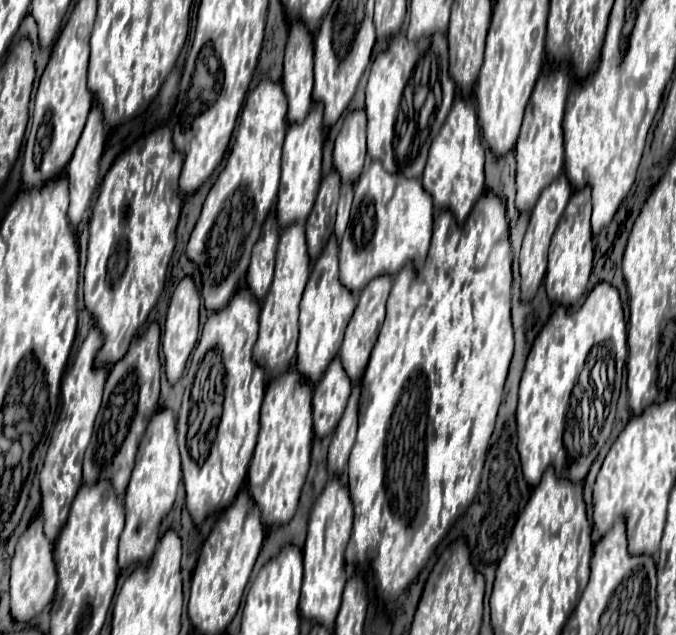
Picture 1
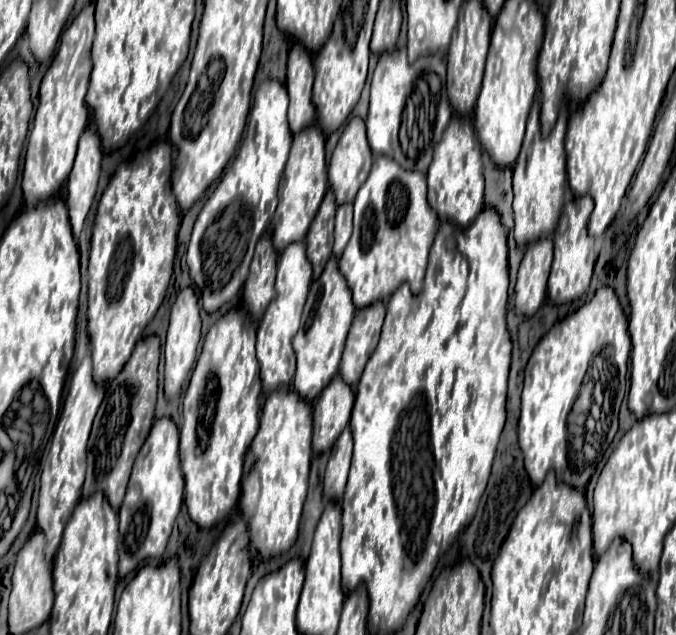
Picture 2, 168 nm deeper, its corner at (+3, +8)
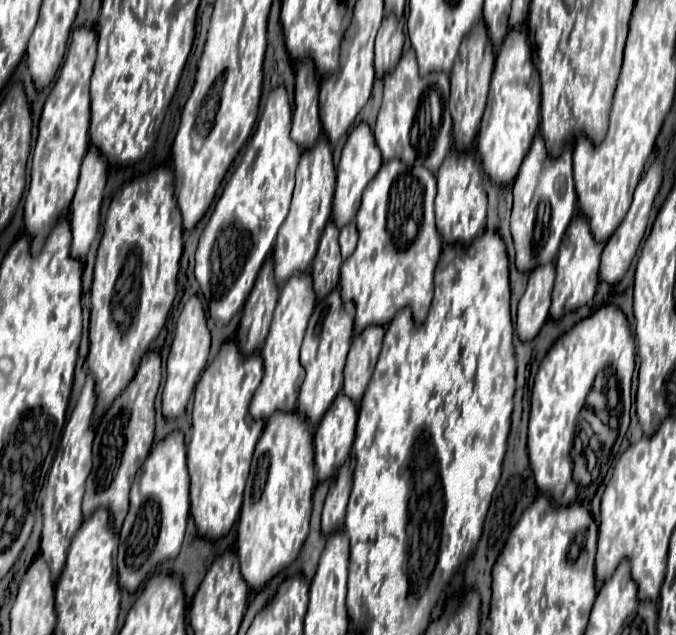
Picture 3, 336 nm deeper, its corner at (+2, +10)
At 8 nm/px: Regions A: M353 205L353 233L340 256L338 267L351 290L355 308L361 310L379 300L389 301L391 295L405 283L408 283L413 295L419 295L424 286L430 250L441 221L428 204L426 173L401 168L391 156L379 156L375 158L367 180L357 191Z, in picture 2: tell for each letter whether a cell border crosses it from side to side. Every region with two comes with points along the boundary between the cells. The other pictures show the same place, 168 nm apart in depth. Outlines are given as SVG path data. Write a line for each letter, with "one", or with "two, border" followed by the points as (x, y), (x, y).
A: one

